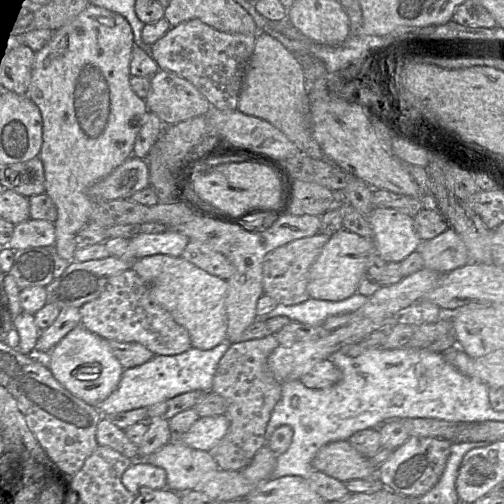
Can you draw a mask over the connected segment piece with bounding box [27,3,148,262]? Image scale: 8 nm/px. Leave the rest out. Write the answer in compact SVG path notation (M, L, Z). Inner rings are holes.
M89 3L77 16L55 30L49 42L36 52L34 56L27 96L39 108L42 117L42 146L39 158L44 169L45 194L49 196L57 208L57 219L54 222L55 242L53 247L59 257L68 262L73 262L72 259L76 250L73 238L88 224L94 206L94 202L87 196L87 190L132 156L135 139L144 123L144 115L148 111L145 100L141 99L130 85L130 60L133 46L133 32L126 18L116 12Z

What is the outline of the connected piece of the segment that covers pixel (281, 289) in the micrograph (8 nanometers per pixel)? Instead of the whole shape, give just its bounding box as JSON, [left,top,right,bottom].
[262,233,329,305]

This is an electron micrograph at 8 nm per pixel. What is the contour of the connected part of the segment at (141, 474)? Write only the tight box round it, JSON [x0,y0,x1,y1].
[121,459,167,495]

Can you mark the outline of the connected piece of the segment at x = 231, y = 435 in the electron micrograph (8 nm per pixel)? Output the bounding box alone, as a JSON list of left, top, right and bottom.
[210,334,282,471]

